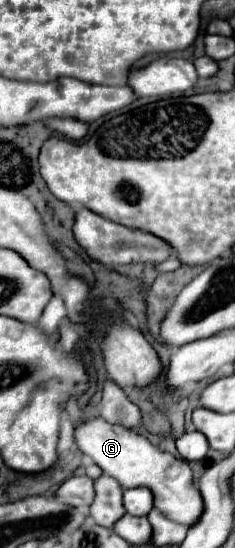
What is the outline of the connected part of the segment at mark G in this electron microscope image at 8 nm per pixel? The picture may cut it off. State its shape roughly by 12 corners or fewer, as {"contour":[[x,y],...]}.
{"contour":[[94,417],[74,439],[122,489],[192,525],[204,505],[190,465],[136,429]]}

